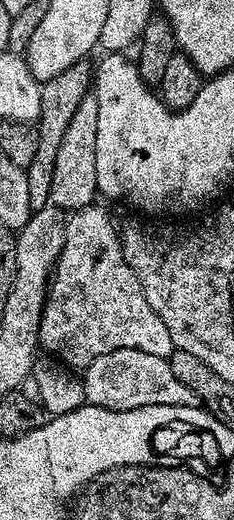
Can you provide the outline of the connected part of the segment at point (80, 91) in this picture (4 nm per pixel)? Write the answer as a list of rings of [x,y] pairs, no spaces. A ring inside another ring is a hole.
[[[84,59],[73,63],[73,67],[65,67],[61,75],[53,75],[53,79],[42,82],[39,86],[41,115],[37,122],[39,130],[37,152],[25,171],[29,183],[29,203],[32,207],[42,207],[50,202],[53,187],[53,162],[57,160],[57,147],[61,147],[61,138],[65,135],[65,127],[69,127],[69,119],[73,119],[77,107],[81,107],[81,99],[93,85],[93,65],[89,62],[90,60]]]

